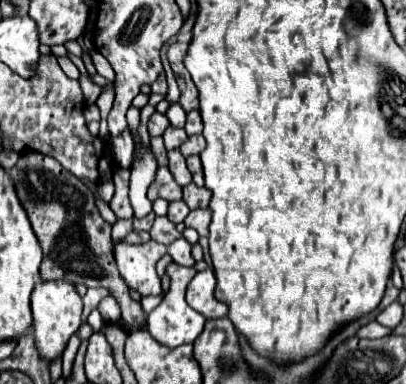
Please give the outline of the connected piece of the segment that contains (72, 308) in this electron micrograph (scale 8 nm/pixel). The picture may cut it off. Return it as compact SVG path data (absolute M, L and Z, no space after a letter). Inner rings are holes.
M52 280L52 282L38 282L32 292L32 328L34 328L34 342L38 348L38 354L54 362L64 354L64 348L70 340L70 336L78 330L82 322L82 298L78 296L76 288L70 282L64 280Z

